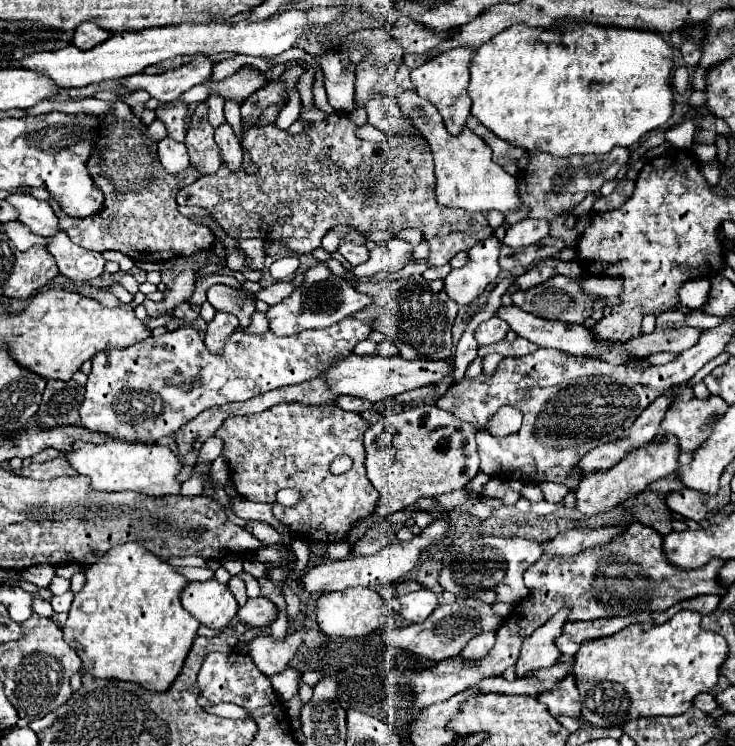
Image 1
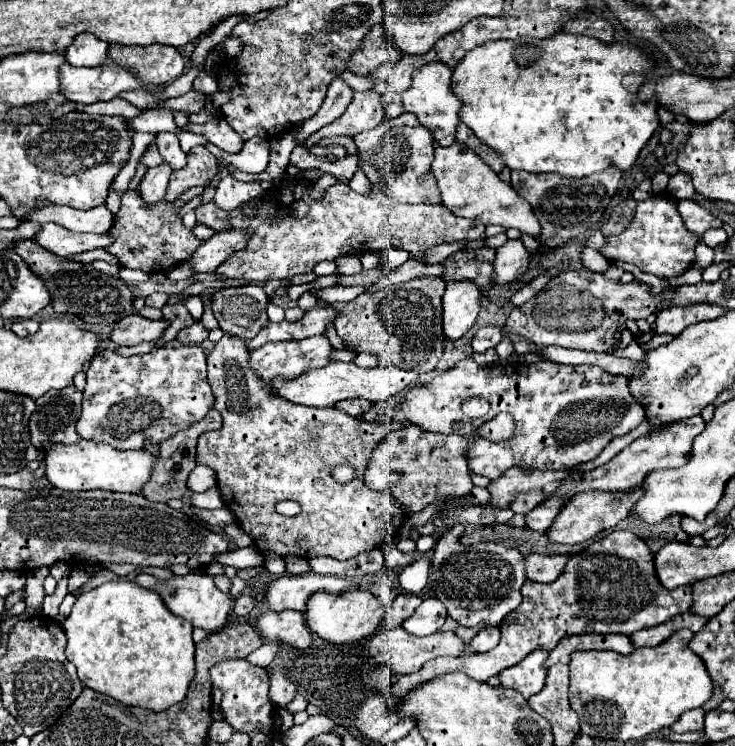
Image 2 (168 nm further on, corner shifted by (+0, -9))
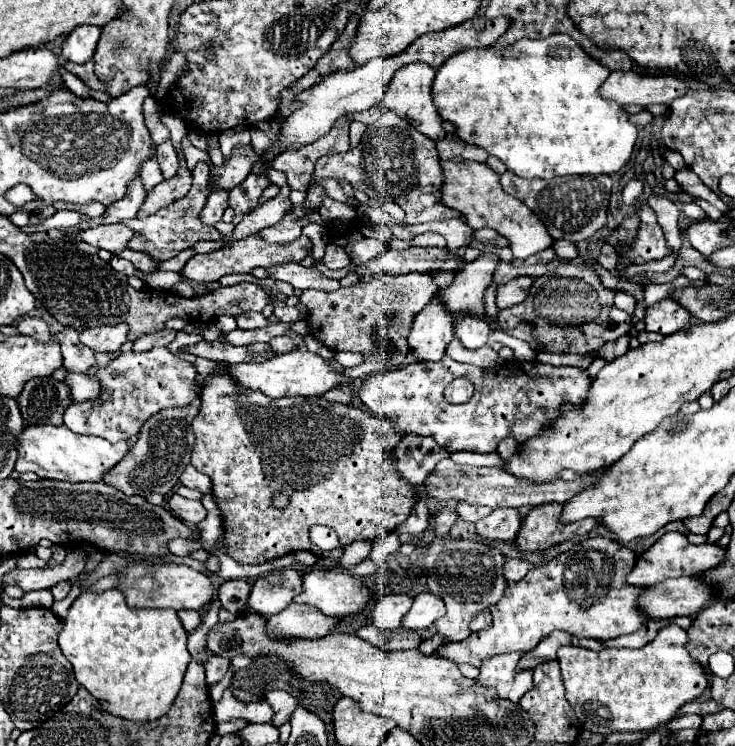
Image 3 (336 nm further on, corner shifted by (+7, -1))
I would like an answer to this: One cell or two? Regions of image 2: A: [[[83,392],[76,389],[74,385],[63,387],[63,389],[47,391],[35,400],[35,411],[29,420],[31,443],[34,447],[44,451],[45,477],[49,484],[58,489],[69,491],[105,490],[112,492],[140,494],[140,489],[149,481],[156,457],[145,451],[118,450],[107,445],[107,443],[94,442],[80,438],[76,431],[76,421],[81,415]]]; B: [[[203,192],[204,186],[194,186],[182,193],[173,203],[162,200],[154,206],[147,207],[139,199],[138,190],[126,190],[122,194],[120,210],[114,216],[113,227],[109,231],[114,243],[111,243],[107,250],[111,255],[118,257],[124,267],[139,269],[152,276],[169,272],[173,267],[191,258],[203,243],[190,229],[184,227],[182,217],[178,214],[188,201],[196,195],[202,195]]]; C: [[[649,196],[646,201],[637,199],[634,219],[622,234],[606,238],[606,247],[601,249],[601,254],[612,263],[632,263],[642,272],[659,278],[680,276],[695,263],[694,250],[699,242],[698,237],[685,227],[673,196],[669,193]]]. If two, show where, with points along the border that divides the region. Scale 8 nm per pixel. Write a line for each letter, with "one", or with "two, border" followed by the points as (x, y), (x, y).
A: two, border (81, 438), (71, 443), (48, 442), (43, 446), (44, 450)
B: one
C: one

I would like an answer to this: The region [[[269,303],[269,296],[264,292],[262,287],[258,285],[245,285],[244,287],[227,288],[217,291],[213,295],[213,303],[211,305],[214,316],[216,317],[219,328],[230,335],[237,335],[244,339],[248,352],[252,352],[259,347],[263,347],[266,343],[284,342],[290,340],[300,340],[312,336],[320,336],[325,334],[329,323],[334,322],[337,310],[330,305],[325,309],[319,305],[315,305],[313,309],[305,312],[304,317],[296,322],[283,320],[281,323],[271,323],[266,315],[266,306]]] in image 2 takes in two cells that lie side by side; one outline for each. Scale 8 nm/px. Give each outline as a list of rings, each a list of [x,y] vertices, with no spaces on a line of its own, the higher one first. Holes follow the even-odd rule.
[[[245,285],[244,287],[227,288],[217,291],[213,295],[211,305],[214,316],[216,317],[219,328],[230,335],[237,335],[239,338],[249,341],[256,334],[270,324],[270,319],[266,315],[266,306],[269,303],[269,296],[258,285]]]
[[[315,305],[313,309],[305,312],[304,317],[296,322],[283,320],[281,323],[273,322],[260,330],[256,337],[246,342],[248,352],[252,352],[266,343],[300,340],[312,336],[325,334],[329,323],[334,322],[337,310],[330,305],[325,309]]]

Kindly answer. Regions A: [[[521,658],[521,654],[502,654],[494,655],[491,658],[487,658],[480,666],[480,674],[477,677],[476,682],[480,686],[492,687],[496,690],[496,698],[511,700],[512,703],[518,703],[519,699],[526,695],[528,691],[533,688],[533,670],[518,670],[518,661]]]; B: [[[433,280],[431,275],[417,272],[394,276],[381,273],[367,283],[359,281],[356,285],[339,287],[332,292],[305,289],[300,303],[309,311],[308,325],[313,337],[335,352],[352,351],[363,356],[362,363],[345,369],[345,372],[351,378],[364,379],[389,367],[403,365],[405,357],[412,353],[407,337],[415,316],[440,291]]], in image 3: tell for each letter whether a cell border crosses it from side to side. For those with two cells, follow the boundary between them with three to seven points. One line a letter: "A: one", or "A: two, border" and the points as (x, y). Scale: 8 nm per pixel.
A: one
B: one

